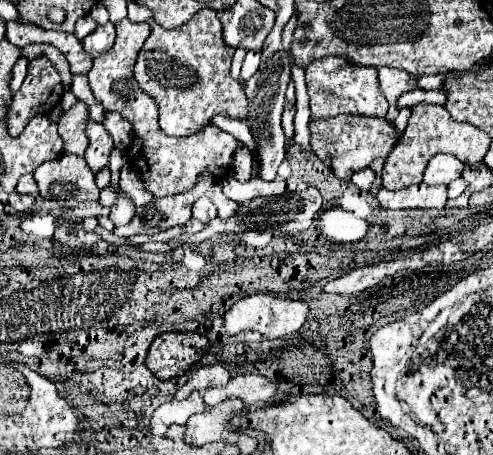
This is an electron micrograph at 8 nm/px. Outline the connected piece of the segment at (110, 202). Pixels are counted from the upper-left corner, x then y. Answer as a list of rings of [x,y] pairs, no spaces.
[[[108,184],[102,192],[100,192],[100,204],[102,206],[106,206],[106,208],[112,208],[114,204],[116,204],[116,200],[118,200],[118,192],[114,190],[114,186],[112,184]]]

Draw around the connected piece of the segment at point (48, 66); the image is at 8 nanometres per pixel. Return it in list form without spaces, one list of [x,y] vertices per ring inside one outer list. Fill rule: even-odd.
[[[36,58],[28,64],[28,74],[26,74],[26,80],[22,84],[22,88],[14,94],[12,98],[12,108],[8,110],[6,114],[6,128],[8,128],[8,134],[10,136],[18,136],[24,126],[28,124],[28,120],[36,114],[46,114],[50,112],[52,108],[56,108],[60,104],[60,96],[64,94],[64,88],[62,88],[62,82],[60,82],[60,76],[56,72],[56,68],[52,66],[52,62],[48,58]]]

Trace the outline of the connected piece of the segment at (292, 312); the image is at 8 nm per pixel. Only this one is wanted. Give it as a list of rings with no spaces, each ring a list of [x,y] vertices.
[[[256,292],[252,296],[246,296],[238,300],[226,314],[224,314],[224,330],[228,336],[234,336],[244,330],[258,330],[266,338],[282,338],[288,334],[294,334],[300,330],[300,326],[306,322],[308,316],[308,304],[302,300],[284,300],[274,294]]]

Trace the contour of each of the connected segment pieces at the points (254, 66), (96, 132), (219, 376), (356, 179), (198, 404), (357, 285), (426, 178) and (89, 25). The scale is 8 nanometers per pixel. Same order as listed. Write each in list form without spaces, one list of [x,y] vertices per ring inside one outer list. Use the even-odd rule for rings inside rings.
[[[260,50],[248,52],[248,54],[246,54],[246,60],[244,60],[244,64],[242,64],[242,72],[240,72],[242,82],[246,82],[248,78],[252,78],[254,72],[258,72],[258,68],[260,68]]]
[[[88,120],[88,124],[86,124],[86,136],[90,140],[90,146],[88,146],[84,158],[86,158],[88,166],[92,168],[92,172],[98,172],[100,168],[104,168],[108,164],[108,156],[114,150],[112,136],[96,120]]]
[[[216,364],[216,366],[202,366],[202,368],[198,368],[198,370],[188,378],[188,382],[178,390],[176,398],[178,398],[178,400],[180,400],[180,398],[186,398],[192,390],[210,388],[210,386],[214,386],[216,382],[226,384],[228,378],[230,378],[230,374],[228,374],[222,366],[218,366],[218,364]]]
[[[368,168],[362,170],[360,174],[356,172],[356,174],[352,176],[352,182],[354,182],[360,190],[364,190],[364,192],[370,192],[374,180],[376,180],[376,174],[374,174],[374,170],[368,170]]]
[[[192,392],[186,400],[182,402],[168,402],[168,404],[162,404],[154,414],[152,414],[152,424],[150,424],[150,430],[154,434],[158,432],[166,432],[166,428],[170,424],[186,424],[186,418],[190,418],[192,414],[196,412],[202,412],[206,406],[204,406],[204,400],[202,400],[202,392]]]
[[[368,264],[366,266],[358,266],[358,268],[352,268],[348,274],[336,278],[336,280],[330,280],[324,290],[328,294],[358,294],[362,290],[368,288]]]
[[[436,154],[426,166],[422,182],[427,185],[450,184],[460,178],[464,164],[450,154]]]
[[[86,14],[77,20],[75,24],[74,34],[79,40],[82,40],[88,34],[93,32],[96,27],[96,22],[94,22],[92,18],[88,14]]]

